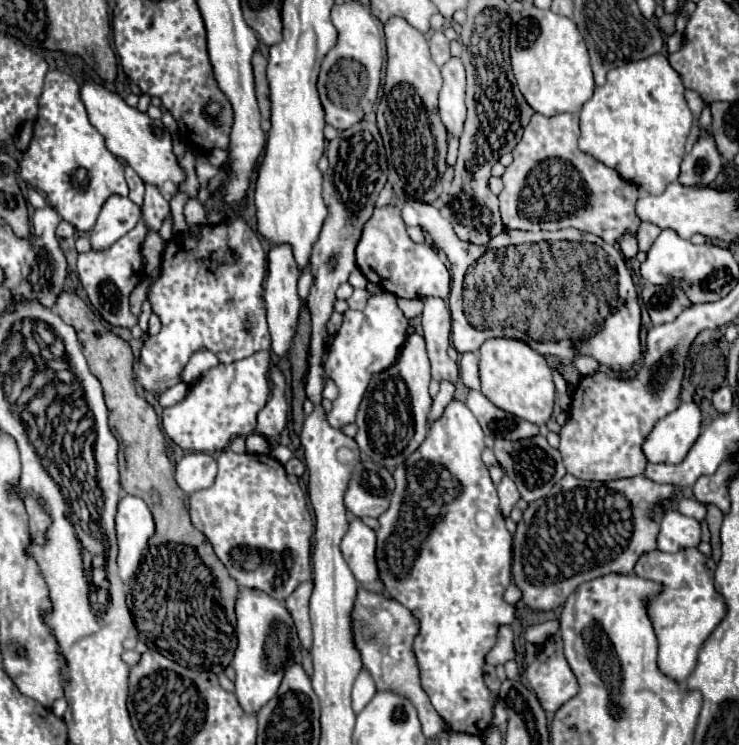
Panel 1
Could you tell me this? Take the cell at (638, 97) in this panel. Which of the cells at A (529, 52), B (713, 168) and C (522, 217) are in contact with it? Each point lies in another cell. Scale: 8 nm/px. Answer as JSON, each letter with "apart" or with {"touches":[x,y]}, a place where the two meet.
{"A":{"touches":[588,99]},"B":{"touches":[680,165]},"C":{"touches":[600,161]}}

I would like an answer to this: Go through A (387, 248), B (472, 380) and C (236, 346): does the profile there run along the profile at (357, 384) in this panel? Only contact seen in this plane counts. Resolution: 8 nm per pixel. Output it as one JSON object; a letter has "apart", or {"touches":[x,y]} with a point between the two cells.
{"A":{"touches":[391,293]},"B":"apart","C":"apart"}

